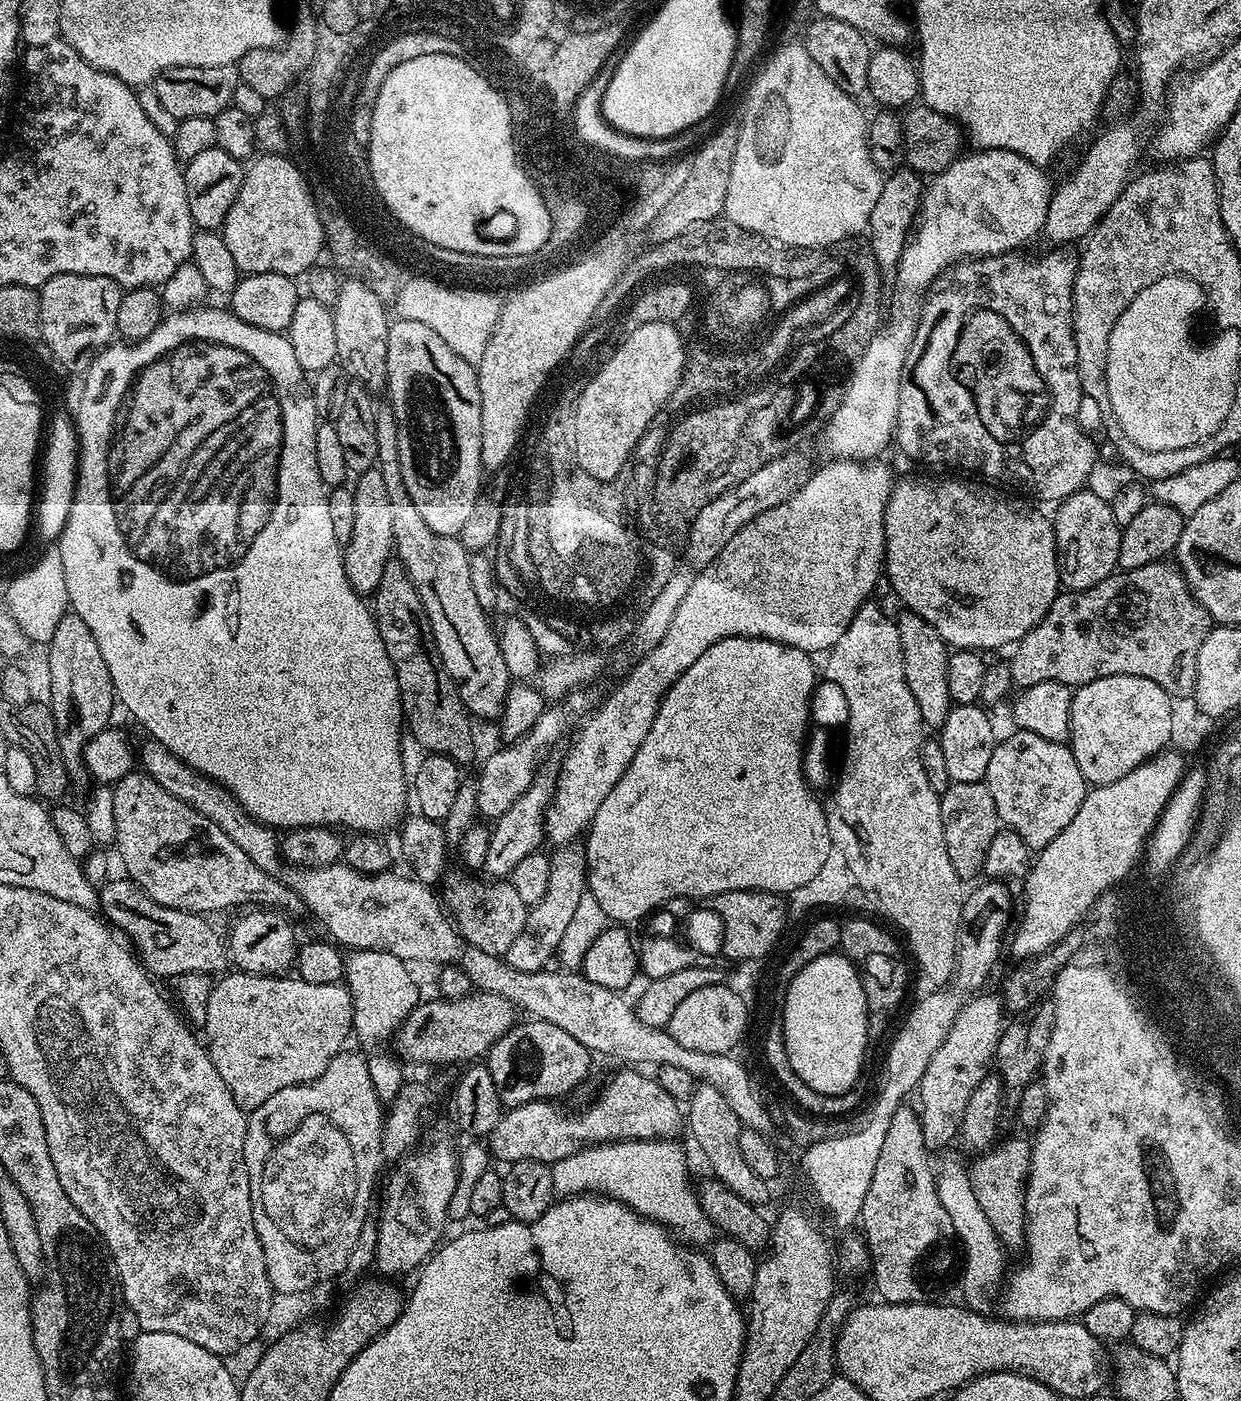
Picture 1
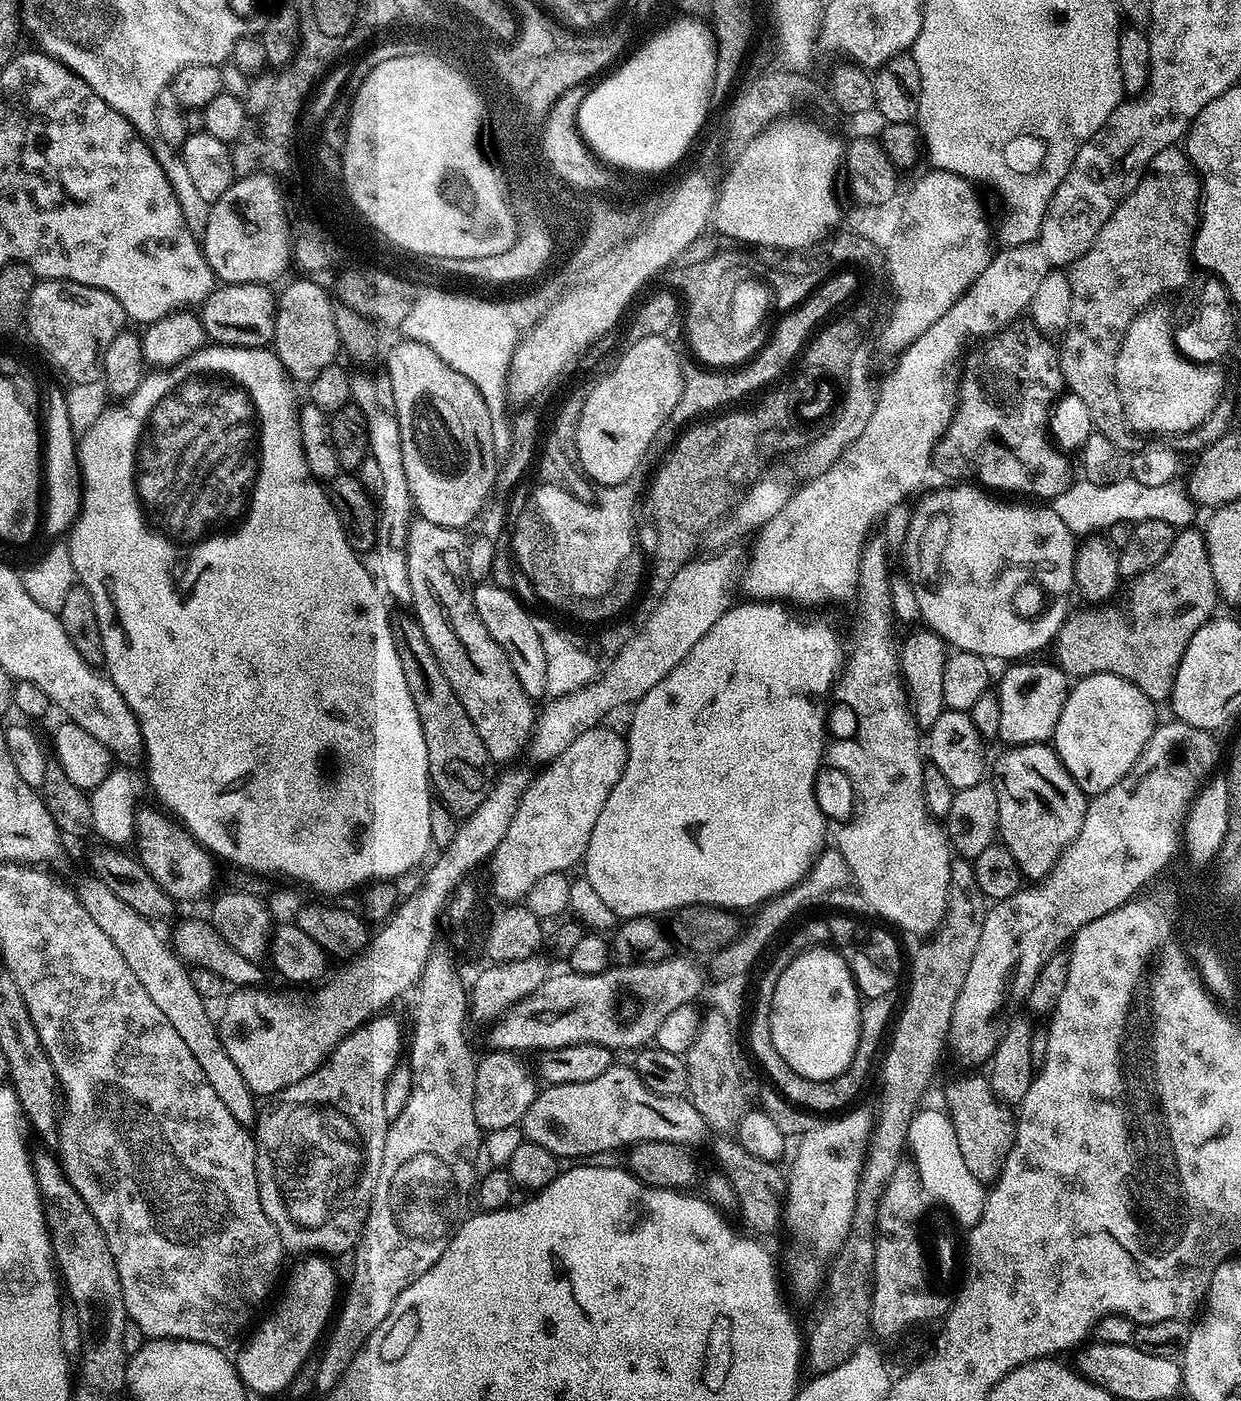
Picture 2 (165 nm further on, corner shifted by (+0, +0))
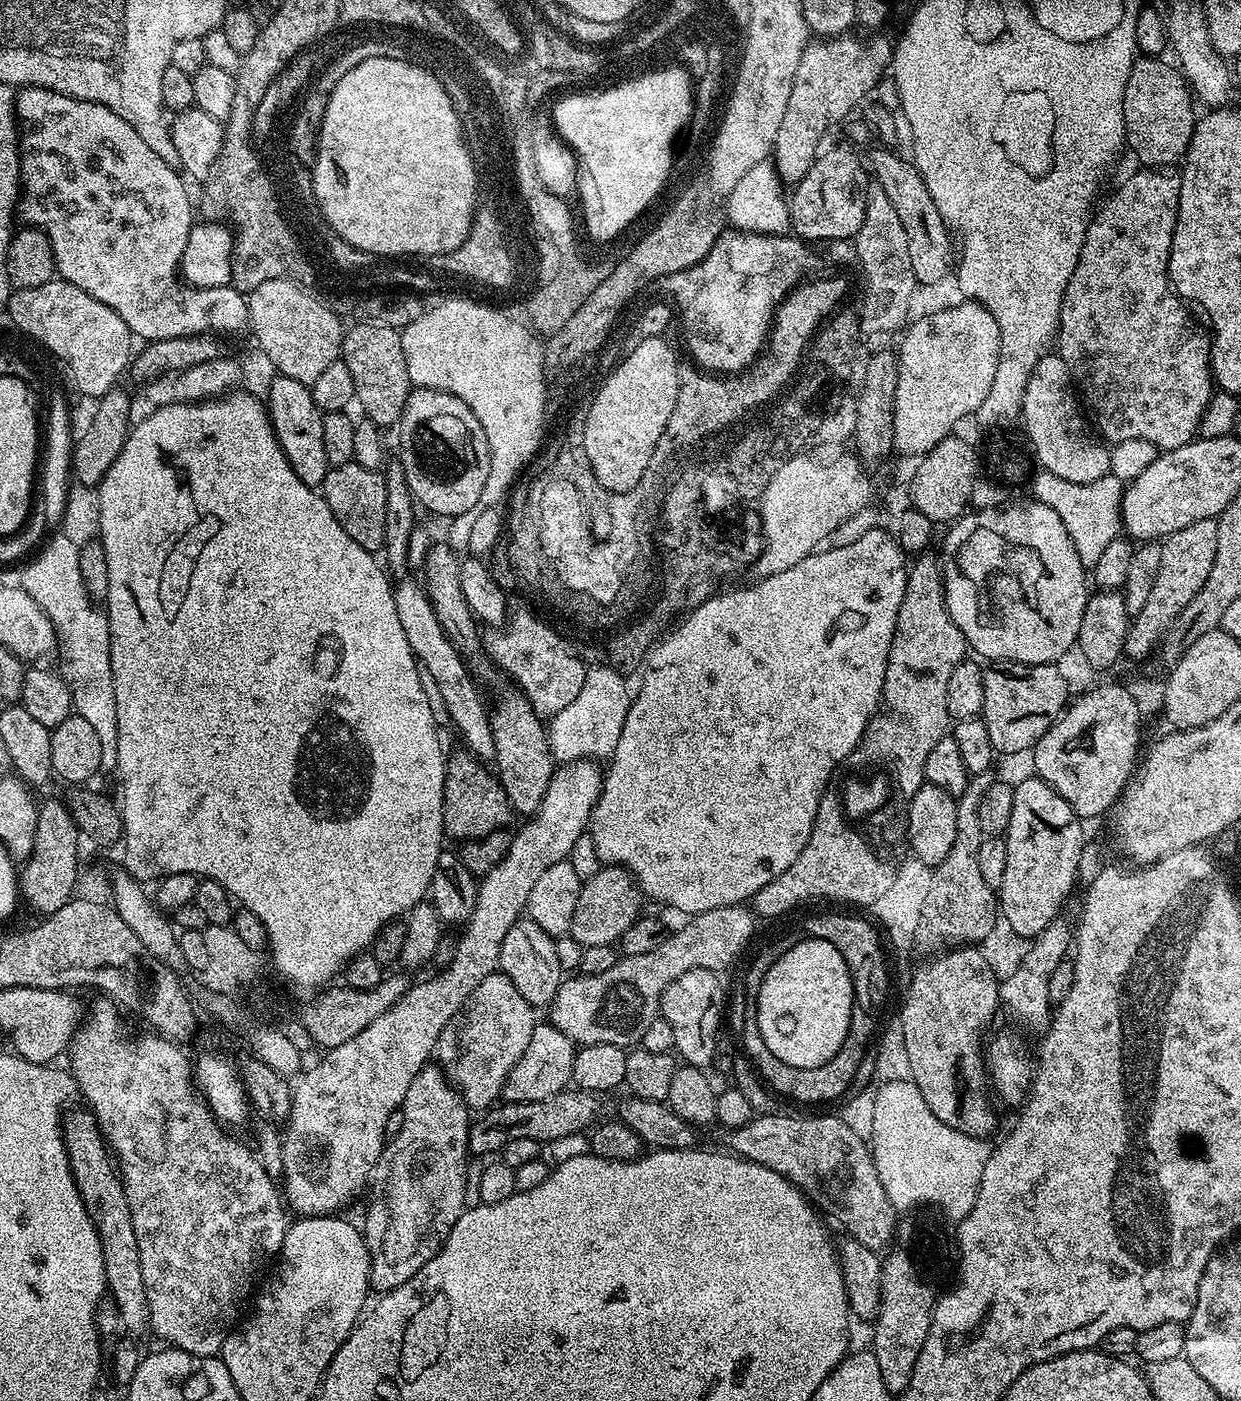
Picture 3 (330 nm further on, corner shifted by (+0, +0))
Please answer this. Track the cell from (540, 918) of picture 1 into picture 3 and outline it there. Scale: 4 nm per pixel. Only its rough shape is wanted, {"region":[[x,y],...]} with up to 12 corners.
{"region":[[497,970],[434,1056],[469,1109],[501,1099],[538,1023]]}

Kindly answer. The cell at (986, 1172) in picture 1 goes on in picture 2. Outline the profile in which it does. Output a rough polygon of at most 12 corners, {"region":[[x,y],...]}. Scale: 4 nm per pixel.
{"region":[[987,1075],[960,1076],[943,1107],[970,1174],[991,1182],[1016,1118]]}

